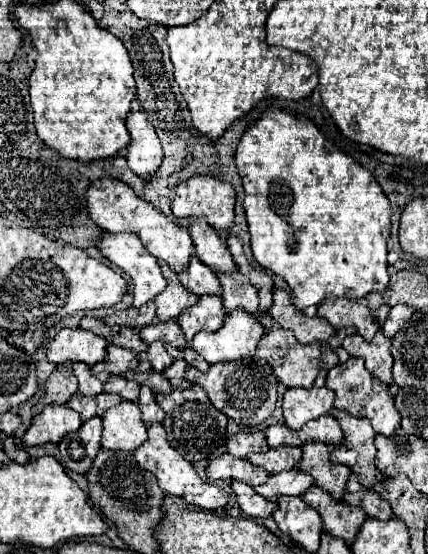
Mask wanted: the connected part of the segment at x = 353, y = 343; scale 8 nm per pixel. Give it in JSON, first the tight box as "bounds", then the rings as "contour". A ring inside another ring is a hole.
{"bounds":[343,331,393,385],"contour":[[[381,331],[373,337],[373,341],[365,341],[361,335],[345,337],[343,349],[351,357],[361,357],[365,361],[365,367],[383,383],[393,385],[393,355],[391,355],[391,339],[387,339]]]}

